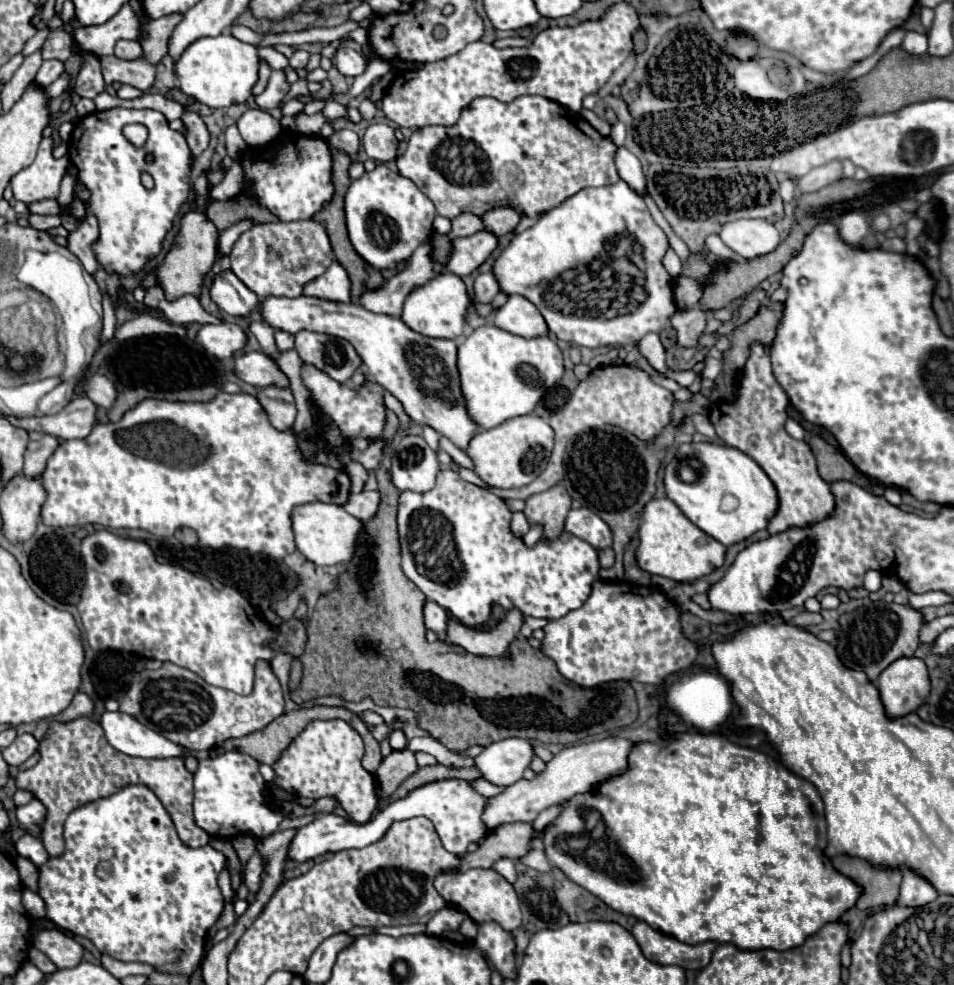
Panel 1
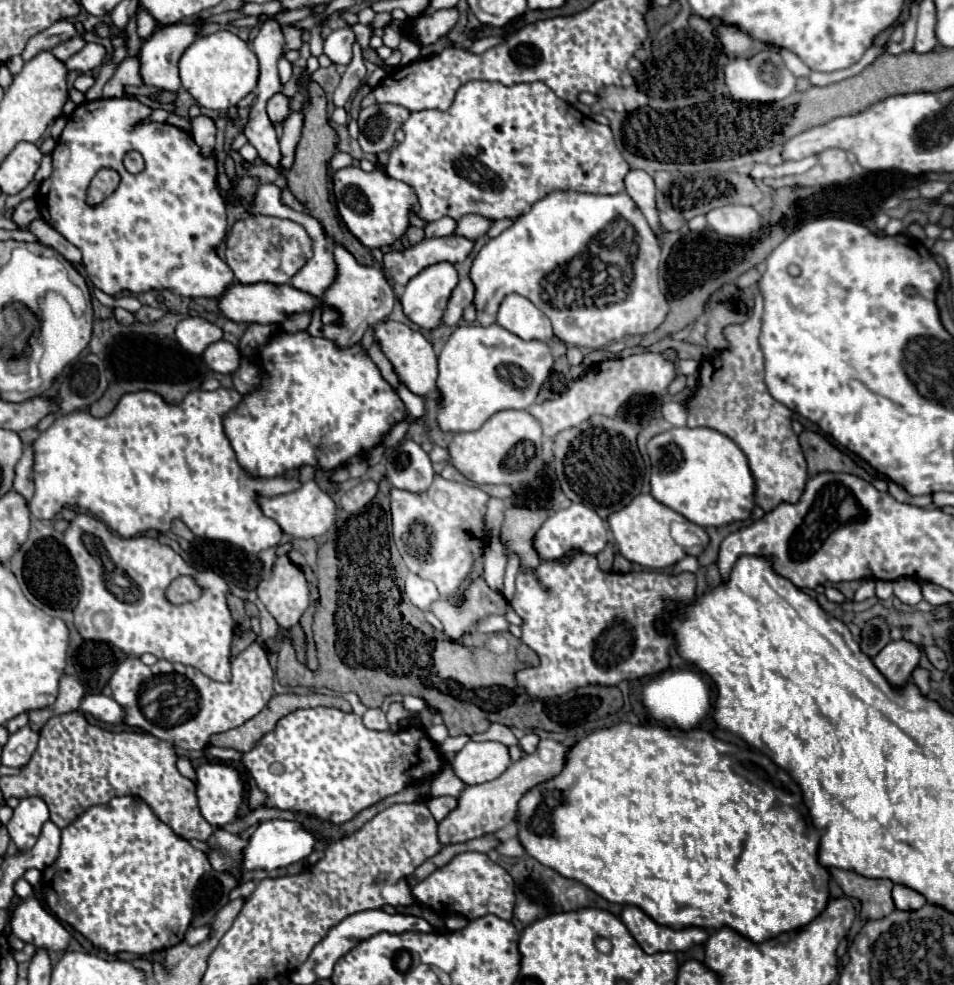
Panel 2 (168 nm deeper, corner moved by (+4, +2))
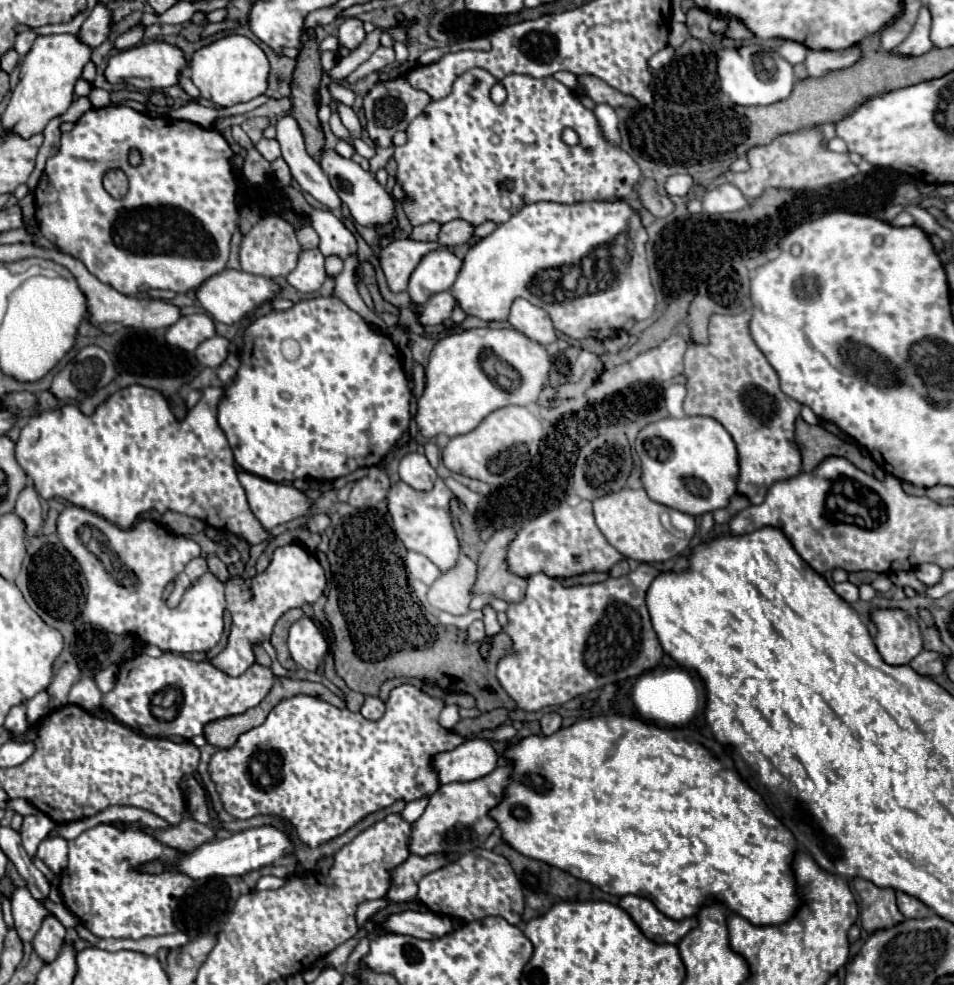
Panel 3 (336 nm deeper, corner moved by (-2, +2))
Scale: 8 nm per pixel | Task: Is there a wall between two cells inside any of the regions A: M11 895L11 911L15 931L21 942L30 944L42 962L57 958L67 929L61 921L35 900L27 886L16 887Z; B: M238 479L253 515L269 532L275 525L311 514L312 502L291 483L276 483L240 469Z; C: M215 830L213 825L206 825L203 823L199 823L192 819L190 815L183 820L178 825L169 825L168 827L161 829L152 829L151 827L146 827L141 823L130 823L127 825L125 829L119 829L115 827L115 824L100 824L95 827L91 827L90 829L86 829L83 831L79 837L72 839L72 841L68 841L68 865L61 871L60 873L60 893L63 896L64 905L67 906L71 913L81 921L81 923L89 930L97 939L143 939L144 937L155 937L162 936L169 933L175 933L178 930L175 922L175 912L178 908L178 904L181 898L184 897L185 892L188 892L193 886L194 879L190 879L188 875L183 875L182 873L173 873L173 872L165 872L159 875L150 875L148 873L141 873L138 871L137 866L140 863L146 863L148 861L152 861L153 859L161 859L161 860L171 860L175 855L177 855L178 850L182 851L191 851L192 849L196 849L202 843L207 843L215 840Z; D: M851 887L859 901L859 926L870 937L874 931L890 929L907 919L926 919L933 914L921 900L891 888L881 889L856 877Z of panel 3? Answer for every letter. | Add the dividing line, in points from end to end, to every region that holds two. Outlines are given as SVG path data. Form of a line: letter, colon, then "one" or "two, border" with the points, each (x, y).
A: two, border (50, 914), (40, 923), (30, 943)
B: one
C: two, border (144, 826), (141, 829), (143, 832), (154, 836), (164, 844), (177, 850)
D: two, border (896, 891), (896, 907), (904, 919)

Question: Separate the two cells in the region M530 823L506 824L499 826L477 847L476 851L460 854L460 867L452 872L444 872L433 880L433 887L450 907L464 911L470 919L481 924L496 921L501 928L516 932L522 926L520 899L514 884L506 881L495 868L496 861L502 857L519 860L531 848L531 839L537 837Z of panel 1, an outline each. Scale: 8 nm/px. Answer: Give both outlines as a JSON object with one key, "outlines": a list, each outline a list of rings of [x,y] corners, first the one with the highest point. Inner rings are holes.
{"outlines":[[[[530,823],[501,825],[486,836],[476,851],[460,854],[460,867],[452,872],[461,874],[473,868],[494,868],[502,857],[519,860],[529,852],[531,839],[537,835]]],[[[495,867],[490,869],[473,868],[461,874],[444,872],[435,877],[433,887],[439,896],[448,903],[448,906],[464,911],[477,924],[496,921],[501,928],[509,932],[521,929],[522,910],[514,884],[506,881]]]]}

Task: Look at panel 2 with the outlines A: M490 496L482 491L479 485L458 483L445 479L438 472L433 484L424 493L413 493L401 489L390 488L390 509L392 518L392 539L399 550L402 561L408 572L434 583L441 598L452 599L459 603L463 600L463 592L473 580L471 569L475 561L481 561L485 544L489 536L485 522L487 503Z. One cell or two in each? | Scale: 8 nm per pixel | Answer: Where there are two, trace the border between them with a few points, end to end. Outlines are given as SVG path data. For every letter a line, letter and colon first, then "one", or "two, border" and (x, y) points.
A: one

